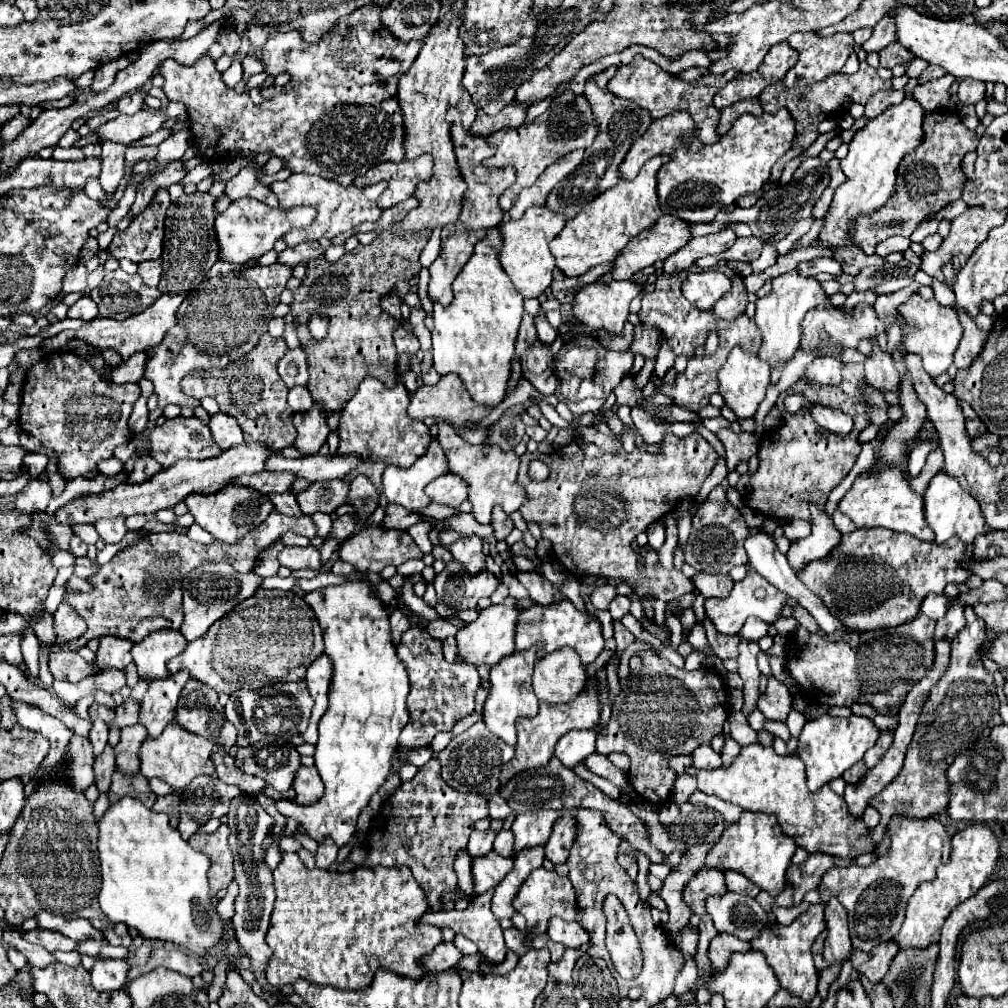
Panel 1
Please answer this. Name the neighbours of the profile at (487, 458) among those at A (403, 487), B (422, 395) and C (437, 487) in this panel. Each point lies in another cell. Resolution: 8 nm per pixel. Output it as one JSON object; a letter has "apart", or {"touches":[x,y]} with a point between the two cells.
{"A":{"touches":[443,453]},"B":{"touches":[449,423]},"C":{"touches":[461,479]}}

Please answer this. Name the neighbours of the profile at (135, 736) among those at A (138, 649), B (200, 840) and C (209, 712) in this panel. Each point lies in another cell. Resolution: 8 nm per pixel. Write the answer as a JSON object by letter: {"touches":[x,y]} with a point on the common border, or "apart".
{"A":"apart","B":"apart","C":"apart"}

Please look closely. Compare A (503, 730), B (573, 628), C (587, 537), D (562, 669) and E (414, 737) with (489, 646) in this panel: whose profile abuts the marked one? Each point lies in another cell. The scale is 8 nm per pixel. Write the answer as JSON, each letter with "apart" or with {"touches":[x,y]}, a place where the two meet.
{"A":{"touches":[503,657]},"B":{"touches":[516,627]},"C":"apart","D":"apart","E":{"touches":[468,664]}}

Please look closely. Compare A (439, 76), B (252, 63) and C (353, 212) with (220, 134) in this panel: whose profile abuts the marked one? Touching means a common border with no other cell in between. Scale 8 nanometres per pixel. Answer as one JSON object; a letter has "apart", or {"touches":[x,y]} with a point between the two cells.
{"A":{"touches":[399,100]},"B":{"touches":[261,61]},"C":{"touches":[338,182]}}

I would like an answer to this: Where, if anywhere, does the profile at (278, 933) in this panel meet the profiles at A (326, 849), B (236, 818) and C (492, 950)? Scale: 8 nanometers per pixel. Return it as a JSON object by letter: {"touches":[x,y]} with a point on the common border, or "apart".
{"A":{"touches":[321,868]},"B":{"touches":[269,921]},"C":{"touches":[428,923]}}

